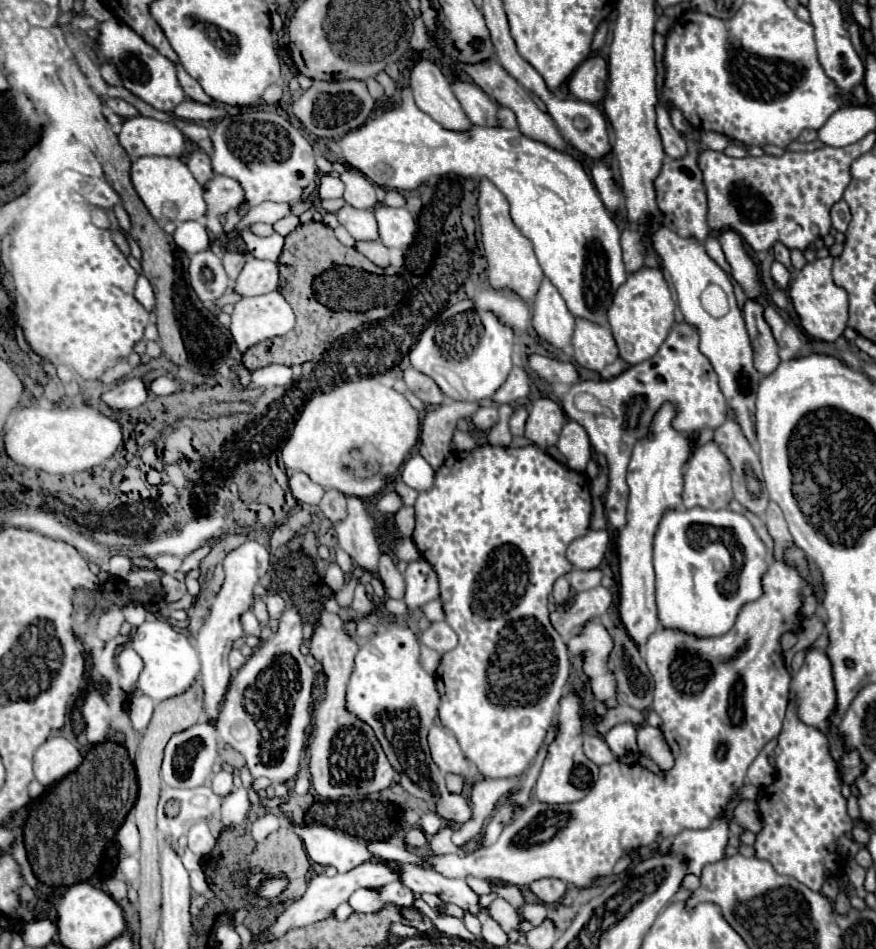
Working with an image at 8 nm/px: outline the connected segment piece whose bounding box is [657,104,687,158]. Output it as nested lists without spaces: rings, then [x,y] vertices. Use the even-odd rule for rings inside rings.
[[[657,104],[657,130],[661,134],[663,148],[665,148],[667,156],[671,156],[671,158],[683,158],[687,154],[685,138],[673,128],[671,118],[669,118],[665,106],[661,106],[661,104]]]

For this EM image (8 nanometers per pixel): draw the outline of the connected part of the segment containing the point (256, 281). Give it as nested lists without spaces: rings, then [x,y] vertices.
[[[249,258],[233,284],[233,292],[237,292],[239,296],[267,294],[277,290],[277,282],[279,282],[279,274],[275,262]]]

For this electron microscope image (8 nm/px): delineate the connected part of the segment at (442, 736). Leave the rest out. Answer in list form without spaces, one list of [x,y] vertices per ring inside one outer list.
[[[435,724],[429,730],[427,740],[429,740],[433,762],[439,766],[441,772],[453,772],[453,774],[461,774],[461,776],[465,776],[469,772],[469,762],[467,762],[467,758],[463,758],[459,742],[447,728]]]

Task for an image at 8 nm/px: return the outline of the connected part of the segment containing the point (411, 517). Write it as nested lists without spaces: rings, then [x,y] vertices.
[[[411,506],[399,508],[399,512],[395,514],[395,524],[397,524],[401,536],[409,538],[413,534],[413,528],[415,528],[415,510]]]

